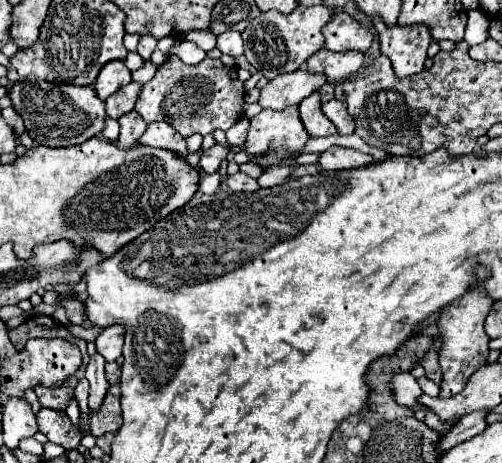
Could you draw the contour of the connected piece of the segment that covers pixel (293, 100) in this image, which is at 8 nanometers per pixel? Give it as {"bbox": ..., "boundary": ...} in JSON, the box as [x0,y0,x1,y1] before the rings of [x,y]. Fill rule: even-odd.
{"bbox":[259,69,325,111],"boundary":[[[303,69],[293,71],[293,73],[283,73],[283,75],[271,79],[261,89],[259,105],[263,109],[283,111],[287,107],[299,105],[305,97],[309,97],[321,85],[325,85],[323,75],[311,75],[309,71],[303,71]]]}

